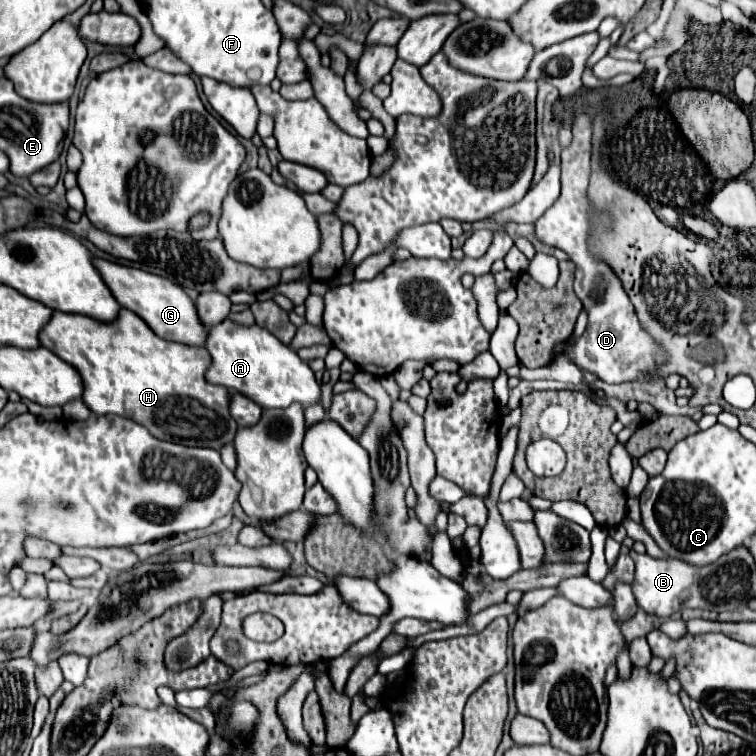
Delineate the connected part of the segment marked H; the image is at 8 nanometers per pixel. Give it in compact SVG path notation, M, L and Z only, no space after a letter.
M127 308L119 310L119 318L115 318L111 326L103 326L103 322L83 318L81 314L53 312L53 318L49 318L47 326L41 330L41 346L47 346L63 362L77 368L83 380L81 398L99 416L117 414L131 418L145 426L155 438L183 446L207 446L219 450L235 438L237 422L229 414L229 390L205 380L205 370L211 364L209 352L203 346L183 346L159 338L135 312Z

